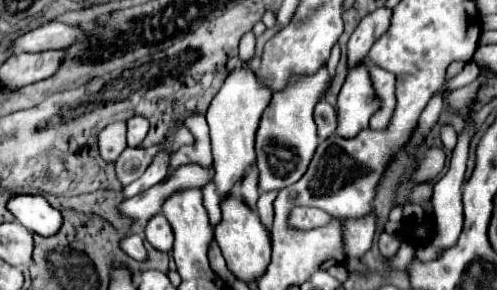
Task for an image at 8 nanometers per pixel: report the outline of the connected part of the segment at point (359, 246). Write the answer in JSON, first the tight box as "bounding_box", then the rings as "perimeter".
{"bounding_box":[344,215,376,257],"perimeter":[[[366,215],[362,219],[348,219],[344,223],[344,243],[348,257],[362,257],[370,245],[376,231],[376,215]]]}

